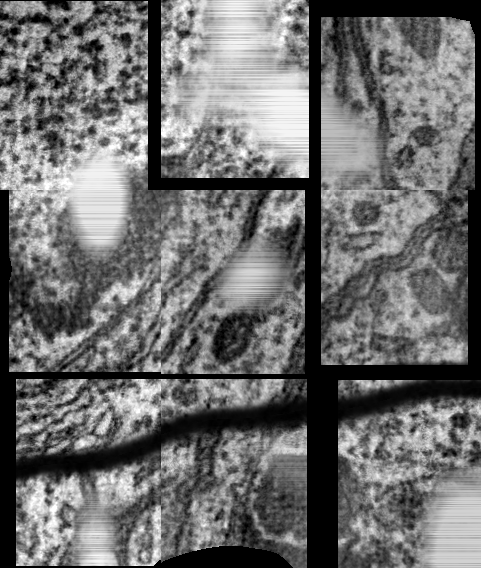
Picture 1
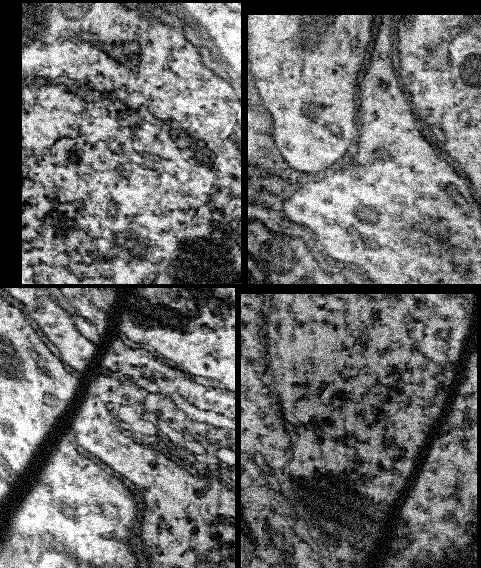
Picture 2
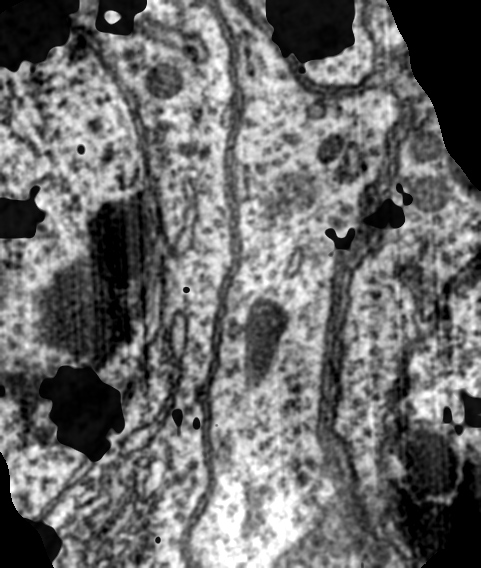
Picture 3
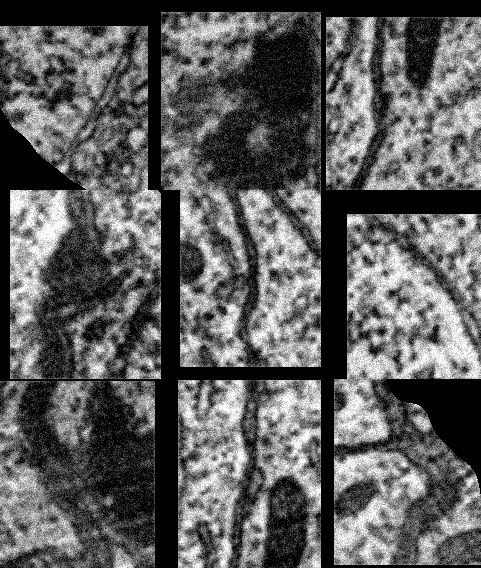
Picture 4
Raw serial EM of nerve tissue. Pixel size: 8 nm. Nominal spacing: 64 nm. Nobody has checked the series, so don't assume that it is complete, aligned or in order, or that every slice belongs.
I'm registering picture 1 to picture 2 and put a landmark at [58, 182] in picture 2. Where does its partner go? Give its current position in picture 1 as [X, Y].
[476, 445]

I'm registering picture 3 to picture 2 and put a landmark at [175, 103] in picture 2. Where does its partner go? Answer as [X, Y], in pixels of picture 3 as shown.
[390, 326]

